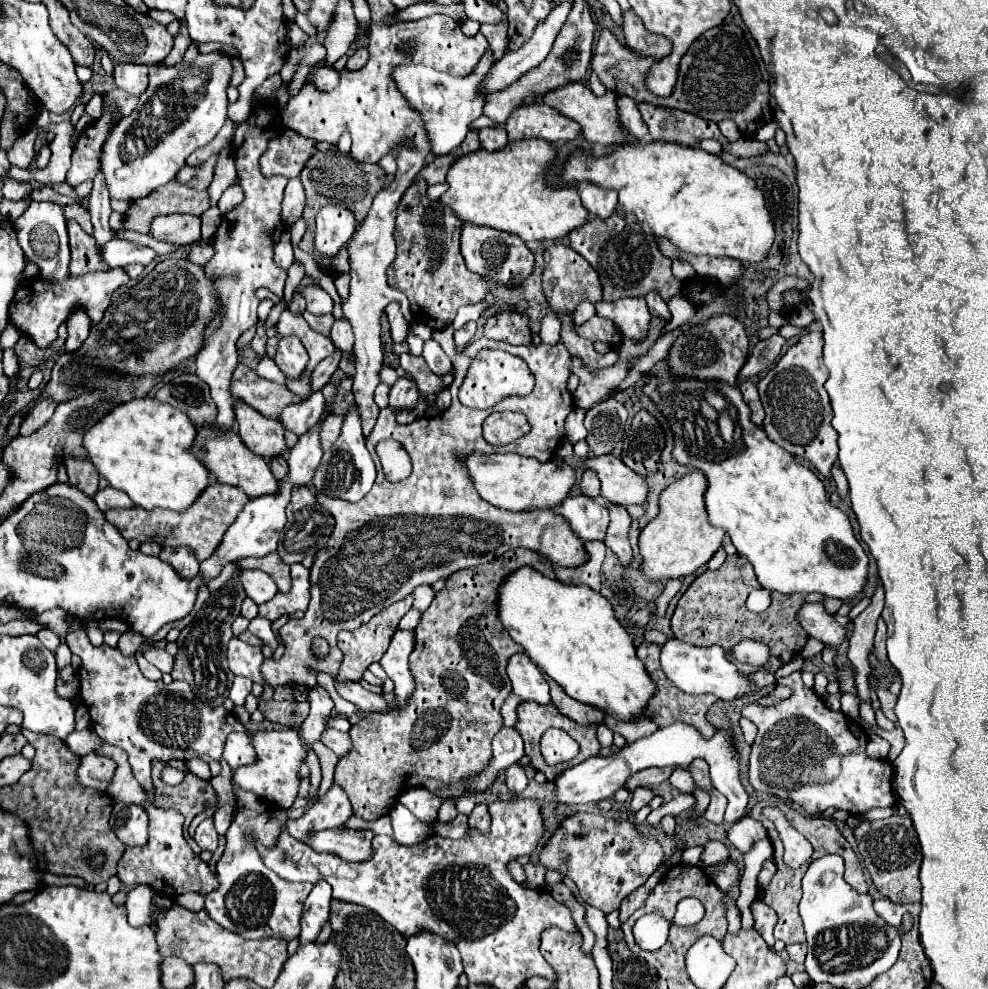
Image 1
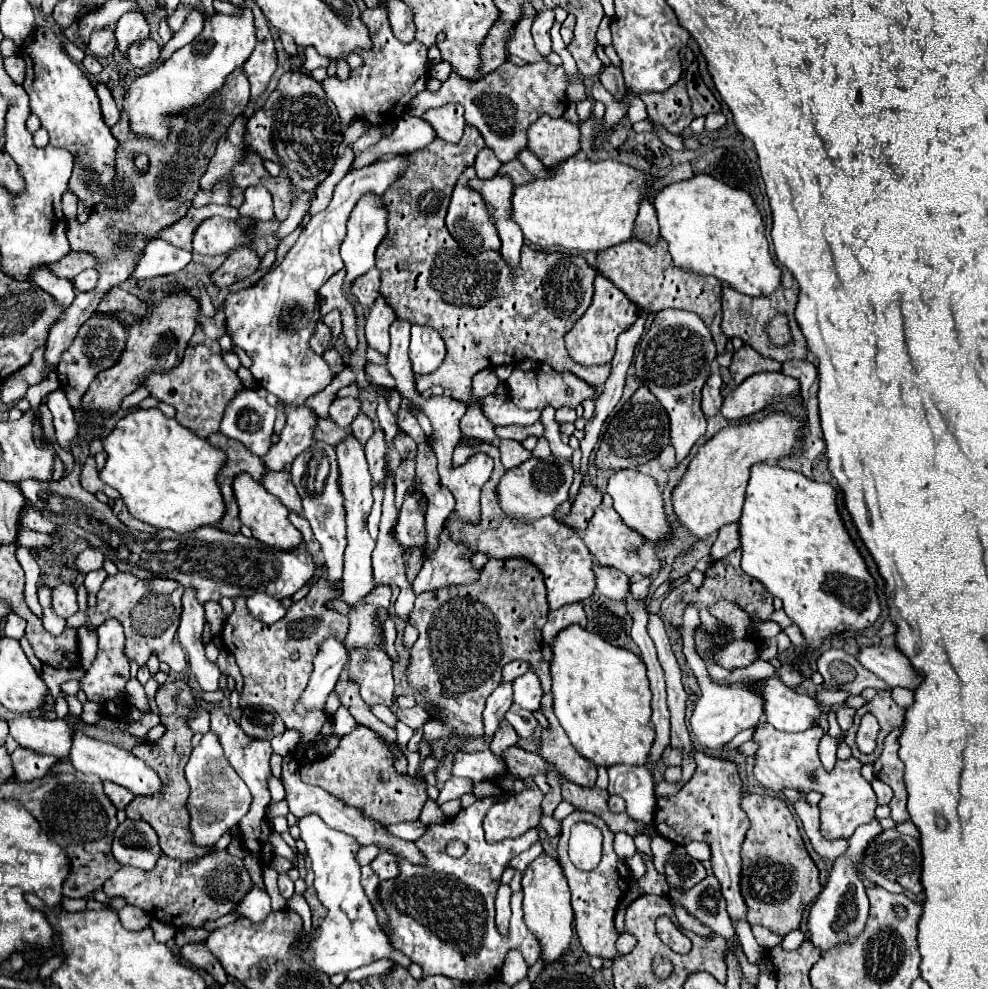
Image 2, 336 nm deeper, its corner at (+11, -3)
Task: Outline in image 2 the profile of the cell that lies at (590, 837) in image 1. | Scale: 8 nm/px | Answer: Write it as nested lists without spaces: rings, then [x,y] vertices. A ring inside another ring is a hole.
[[[576,810],[574,814],[570,814],[568,818],[562,820],[562,834],[560,834],[560,842],[558,842],[558,862],[564,870],[564,876],[568,880],[570,892],[572,892],[572,910],[574,910],[574,928],[578,932],[580,944],[584,946],[588,956],[598,956],[602,960],[612,960],[616,958],[616,948],[614,942],[618,938],[616,928],[614,928],[614,914],[616,914],[616,906],[620,904],[620,898],[624,898],[624,894],[628,892],[630,880],[622,880],[620,876],[620,860],[614,854],[612,848],[614,842],[614,834],[608,830],[608,826],[604,824],[604,820],[600,820],[598,816],[590,814],[590,812],[580,812]],[[576,822],[592,822],[594,826],[600,828],[600,832],[604,834],[604,856],[600,860],[600,864],[590,870],[590,872],[582,872],[576,870],[576,866],[568,860],[568,836],[570,836],[570,826]]]

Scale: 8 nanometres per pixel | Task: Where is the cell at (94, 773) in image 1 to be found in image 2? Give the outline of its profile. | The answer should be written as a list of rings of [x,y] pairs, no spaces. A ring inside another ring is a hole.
[[[104,782],[104,792],[118,810],[124,810],[134,800],[134,794],[128,794],[128,790],[124,790],[122,786],[116,786],[114,782]]]

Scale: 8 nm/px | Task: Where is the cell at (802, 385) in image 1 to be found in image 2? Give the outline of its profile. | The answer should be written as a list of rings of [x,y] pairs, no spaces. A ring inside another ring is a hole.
[[[782,372],[754,374],[724,398],[722,416],[726,420],[740,420],[752,416],[754,412],[766,408],[770,400],[776,400],[776,396],[796,394],[798,388],[798,380],[784,376]]]

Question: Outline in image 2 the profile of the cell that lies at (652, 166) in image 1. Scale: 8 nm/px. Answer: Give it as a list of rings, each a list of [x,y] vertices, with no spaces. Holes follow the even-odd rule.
[[[698,174],[690,180],[668,184],[664,190],[660,190],[654,196],[654,208],[656,208],[656,216],[660,224],[660,234],[668,242],[670,254],[676,266],[690,268],[706,276],[714,276],[720,282],[734,288],[736,292],[752,296],[752,298],[768,296],[780,286],[782,270],[774,264],[770,256],[768,240],[764,236],[762,216],[748,192],[732,188],[708,174]]]

